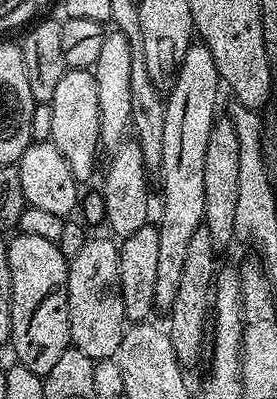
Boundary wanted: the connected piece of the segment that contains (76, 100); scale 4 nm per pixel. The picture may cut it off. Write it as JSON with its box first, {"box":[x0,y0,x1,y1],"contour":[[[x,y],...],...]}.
{"box":[50,68,101,180],"contour":[[[87,68],[64,70],[57,92],[53,92],[51,111],[53,112],[53,132],[50,141],[65,156],[73,176],[84,180],[95,170],[95,157],[101,151],[99,140],[99,105],[97,104],[97,80]]]}

